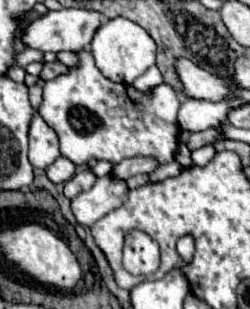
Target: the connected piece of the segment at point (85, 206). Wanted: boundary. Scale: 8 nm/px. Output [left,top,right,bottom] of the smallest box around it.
[72,176,128,226]

